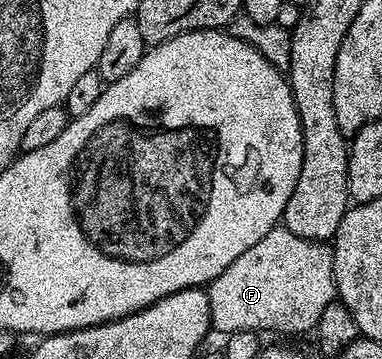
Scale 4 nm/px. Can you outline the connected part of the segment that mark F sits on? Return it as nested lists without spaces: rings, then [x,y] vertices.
[[[285,226],[273,228],[256,246],[244,250],[228,270],[221,272],[208,285],[210,293],[210,323],[213,331],[232,332],[307,332],[313,333],[320,314],[336,299],[334,287],[334,253],[326,242],[315,242],[292,234]]]

